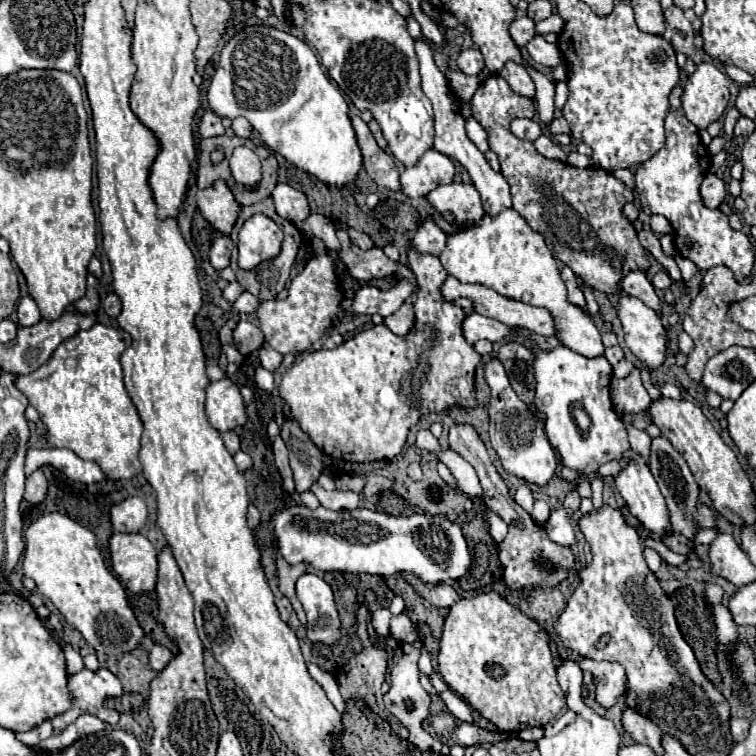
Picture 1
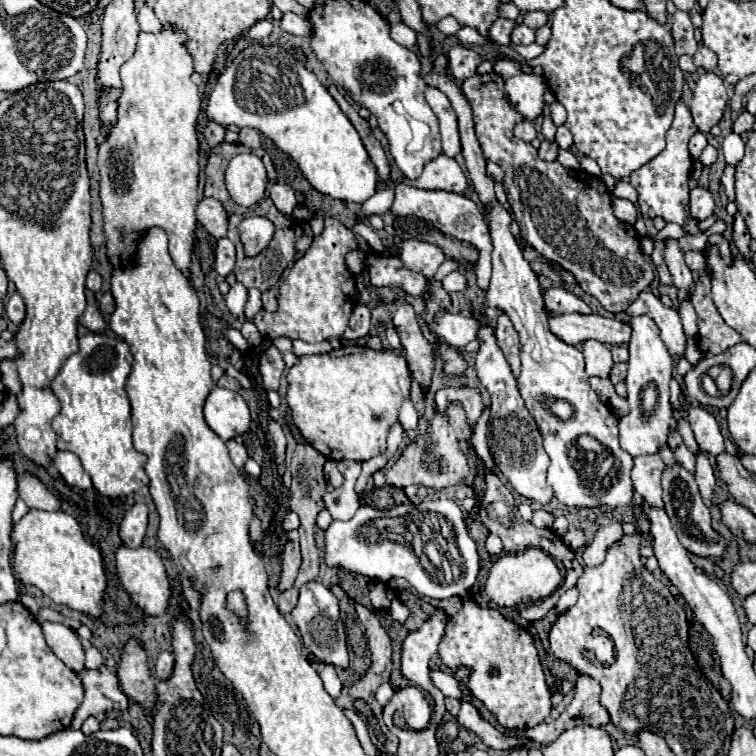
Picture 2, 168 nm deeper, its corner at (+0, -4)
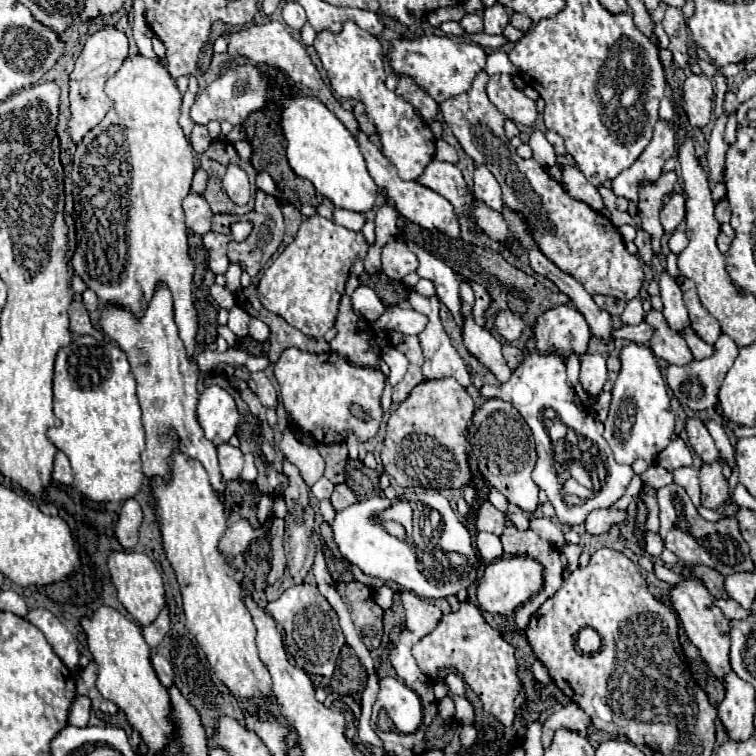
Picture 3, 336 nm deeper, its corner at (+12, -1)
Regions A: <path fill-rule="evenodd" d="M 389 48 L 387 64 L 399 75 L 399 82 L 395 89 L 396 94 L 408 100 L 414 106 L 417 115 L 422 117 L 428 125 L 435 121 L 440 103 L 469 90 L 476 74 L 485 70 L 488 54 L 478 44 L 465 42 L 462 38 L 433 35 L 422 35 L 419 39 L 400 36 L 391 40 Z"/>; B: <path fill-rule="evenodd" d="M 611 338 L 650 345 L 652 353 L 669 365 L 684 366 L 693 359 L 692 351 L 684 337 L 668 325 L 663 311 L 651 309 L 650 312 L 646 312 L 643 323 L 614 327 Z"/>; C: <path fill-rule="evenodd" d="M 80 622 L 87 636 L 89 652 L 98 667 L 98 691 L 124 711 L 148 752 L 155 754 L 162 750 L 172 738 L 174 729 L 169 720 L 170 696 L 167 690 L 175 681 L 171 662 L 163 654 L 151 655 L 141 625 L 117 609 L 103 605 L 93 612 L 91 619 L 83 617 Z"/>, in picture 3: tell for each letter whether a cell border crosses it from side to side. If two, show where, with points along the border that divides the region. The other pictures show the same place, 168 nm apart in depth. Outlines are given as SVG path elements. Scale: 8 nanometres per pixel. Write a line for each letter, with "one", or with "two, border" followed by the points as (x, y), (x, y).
A: two, border (399, 77), (402, 74), (410, 76), (439, 104)
B: two, border (644, 322), (652, 329), (648, 341), (649, 344)
C: two, border (151, 655), (150, 663), (155, 676), (166, 689)

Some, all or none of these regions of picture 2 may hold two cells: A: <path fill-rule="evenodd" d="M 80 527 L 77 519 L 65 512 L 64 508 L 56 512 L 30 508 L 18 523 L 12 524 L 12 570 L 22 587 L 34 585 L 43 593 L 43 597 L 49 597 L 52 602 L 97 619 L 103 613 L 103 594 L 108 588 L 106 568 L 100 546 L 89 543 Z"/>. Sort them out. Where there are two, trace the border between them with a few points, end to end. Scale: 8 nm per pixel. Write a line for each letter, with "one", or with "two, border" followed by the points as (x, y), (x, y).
A: one

